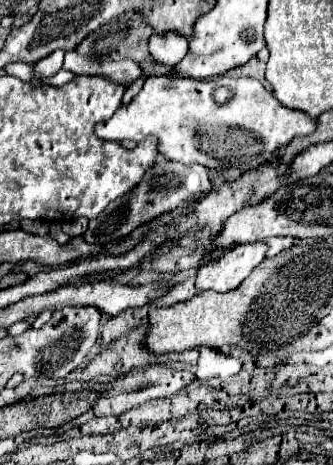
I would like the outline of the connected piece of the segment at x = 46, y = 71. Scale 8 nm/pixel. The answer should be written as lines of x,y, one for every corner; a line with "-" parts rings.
59,49
59,51
51,53
49,57
41,59
39,63
35,63
35,73
41,75
41,77
51,77
51,75
55,75
61,67
63,67
63,51

